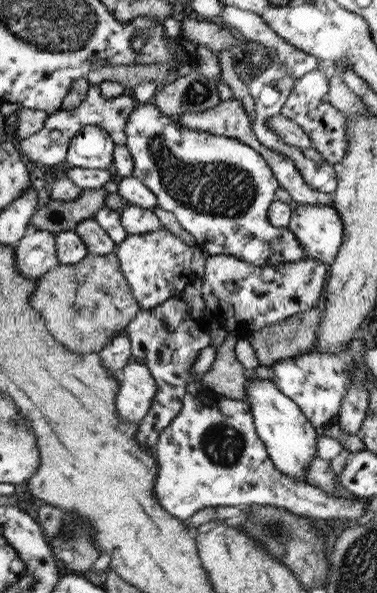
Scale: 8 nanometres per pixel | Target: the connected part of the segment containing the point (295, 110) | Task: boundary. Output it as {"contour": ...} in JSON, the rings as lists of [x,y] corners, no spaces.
{"contour":[[[317,69],[308,72],[294,83],[294,88],[282,107],[281,114],[297,122],[308,135],[311,147],[321,154],[325,163],[334,166],[342,161],[347,151],[346,117],[328,101],[329,80]]]}

